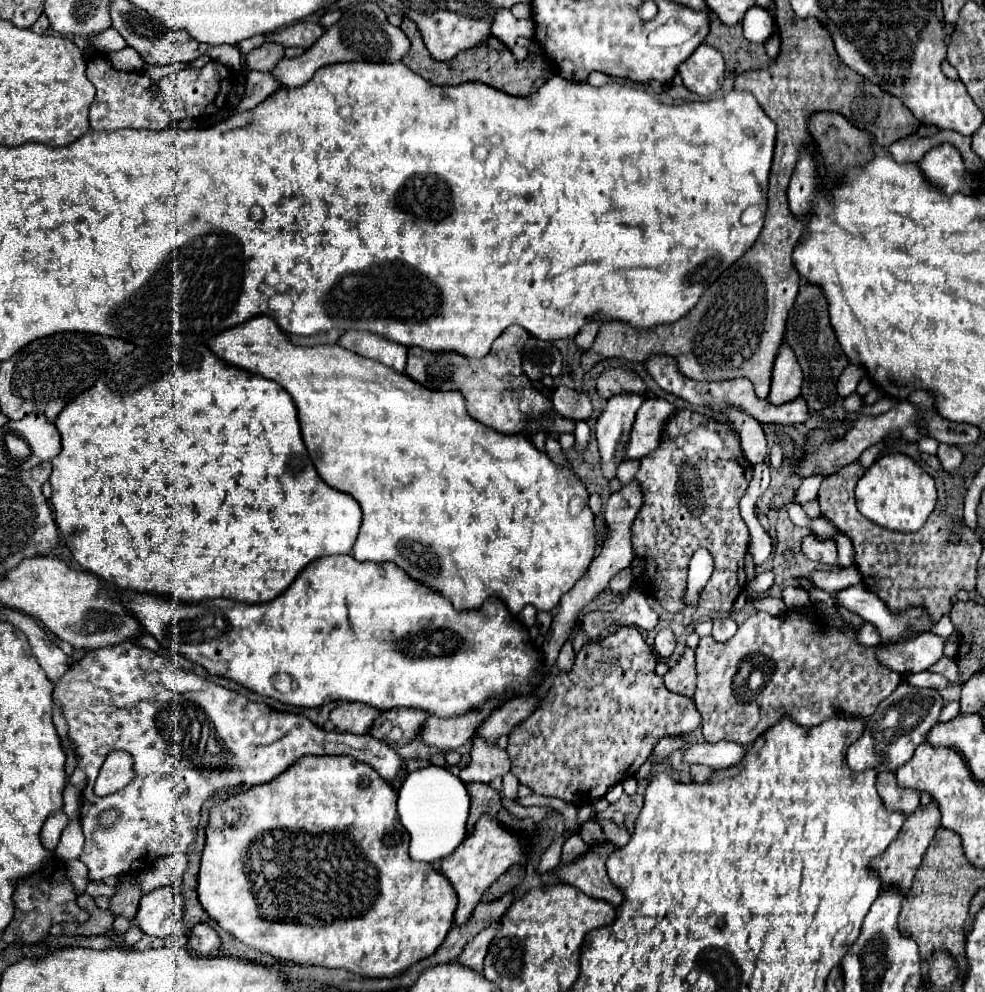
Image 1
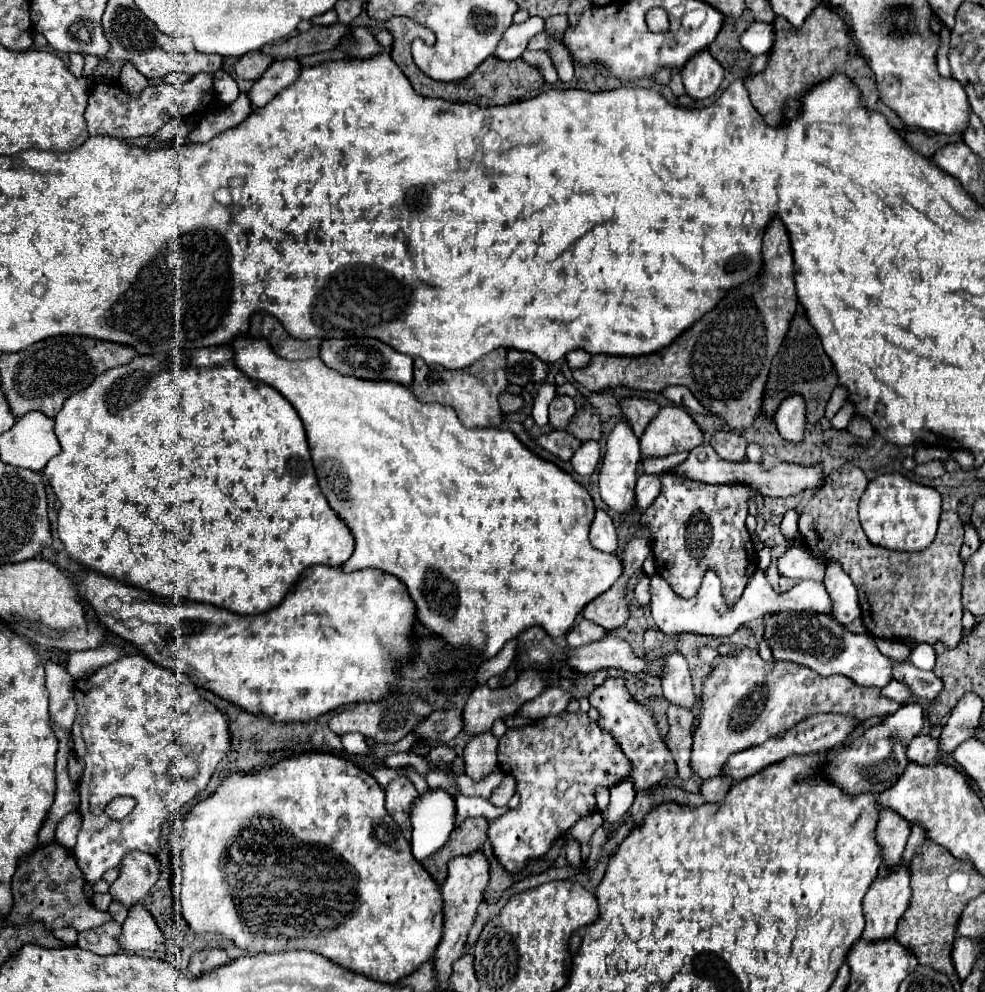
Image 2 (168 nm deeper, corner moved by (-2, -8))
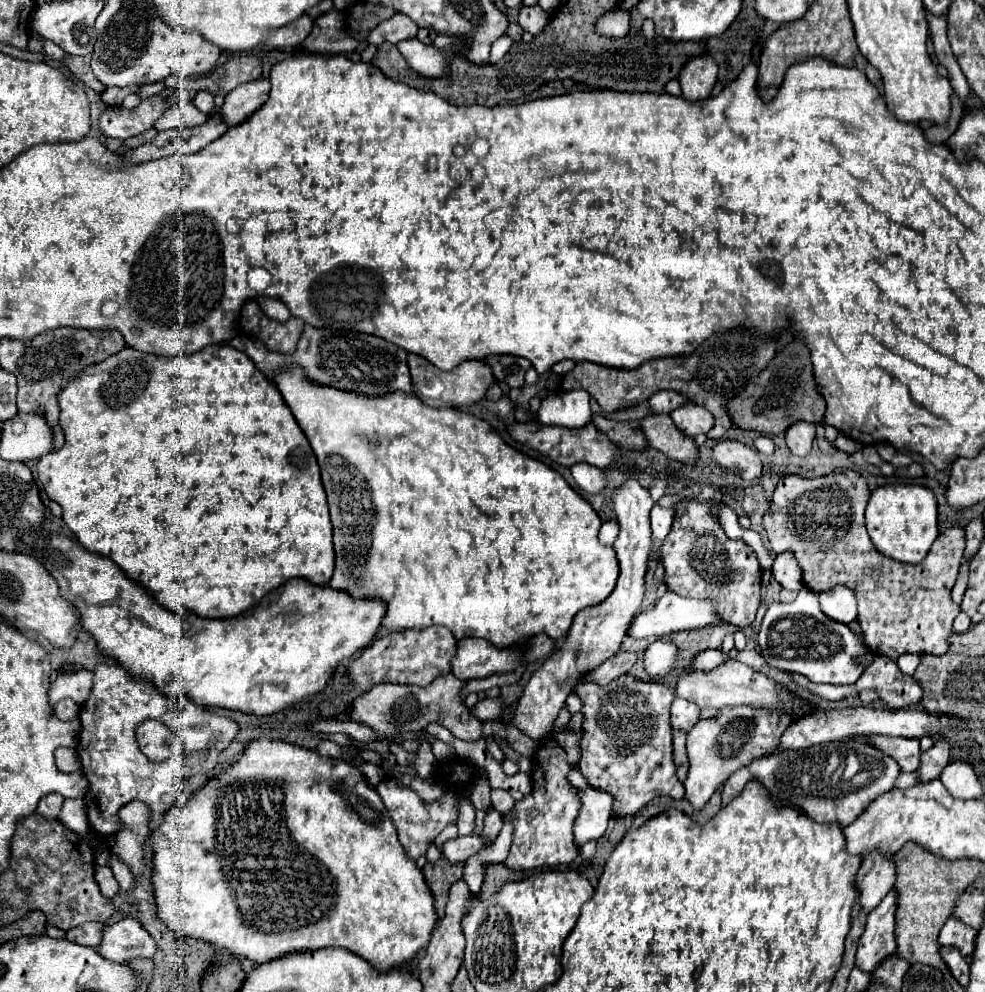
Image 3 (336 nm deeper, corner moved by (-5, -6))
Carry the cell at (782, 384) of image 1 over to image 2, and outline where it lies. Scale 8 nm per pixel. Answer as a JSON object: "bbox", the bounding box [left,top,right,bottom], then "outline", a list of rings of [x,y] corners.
{"bbox":[774,396,806,442],"outline":[[[790,396],[786,402],[778,406],[774,416],[776,428],[780,436],[788,442],[802,442],[806,430],[806,416],[804,416],[804,400],[800,396]]]}

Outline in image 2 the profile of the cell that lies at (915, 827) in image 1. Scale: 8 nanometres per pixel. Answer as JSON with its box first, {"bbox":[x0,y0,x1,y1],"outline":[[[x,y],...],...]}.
{"bbox":[862,864,910,942],"outline":[[[908,864],[894,866],[894,872],[884,880],[874,880],[864,896],[866,926],[862,940],[876,942],[892,938],[896,924],[910,902],[910,874]]]}

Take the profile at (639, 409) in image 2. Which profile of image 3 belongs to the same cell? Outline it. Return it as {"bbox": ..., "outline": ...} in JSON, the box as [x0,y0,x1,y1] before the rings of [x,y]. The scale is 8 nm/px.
{"bbox":[641,414,697,464],"outline":[[[647,414],[641,420],[641,430],[647,442],[653,448],[661,450],[665,456],[685,464],[695,464],[697,446],[693,438],[681,434],[681,430],[677,430],[669,414]]]}

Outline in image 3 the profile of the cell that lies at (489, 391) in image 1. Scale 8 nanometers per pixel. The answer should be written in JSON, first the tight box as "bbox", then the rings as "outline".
{"bbox":[409,354,495,408],"outline":[[[409,354],[409,368],[411,368],[415,394],[419,396],[421,402],[429,406],[455,406],[455,408],[473,406],[475,402],[487,396],[487,390],[495,382],[491,366],[483,360],[467,360],[461,366],[457,366],[453,372],[441,372],[433,364],[429,364],[425,358],[417,354]]]}

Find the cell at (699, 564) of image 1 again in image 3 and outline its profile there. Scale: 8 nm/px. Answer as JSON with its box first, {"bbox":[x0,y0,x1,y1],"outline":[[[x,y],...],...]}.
{"bbox":[629,590,723,638],"outline":[[[665,590],[665,594],[659,598],[659,602],[647,610],[637,614],[637,618],[633,620],[633,626],[629,628],[629,634],[635,638],[661,638],[679,630],[697,630],[697,628],[705,628],[705,626],[719,626],[723,624],[723,618],[717,614],[715,602],[711,598],[705,600],[683,600],[681,596],[677,596],[671,590]]]}

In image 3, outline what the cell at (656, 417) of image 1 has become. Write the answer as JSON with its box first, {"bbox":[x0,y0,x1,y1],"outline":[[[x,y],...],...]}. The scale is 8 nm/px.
{"bbox":[671,402,713,436],"outline":[[[689,402],[681,408],[675,408],[671,412],[671,418],[675,422],[675,426],[685,434],[685,436],[697,436],[697,434],[707,434],[713,428],[713,414],[709,414],[709,410]]]}

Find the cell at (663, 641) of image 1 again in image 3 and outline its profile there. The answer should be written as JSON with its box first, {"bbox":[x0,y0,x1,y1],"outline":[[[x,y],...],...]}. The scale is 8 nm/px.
{"bbox":[671,698,699,732],"outline":[[[675,698],[671,706],[671,726],[689,732],[697,720],[699,720],[699,708],[685,698]]]}

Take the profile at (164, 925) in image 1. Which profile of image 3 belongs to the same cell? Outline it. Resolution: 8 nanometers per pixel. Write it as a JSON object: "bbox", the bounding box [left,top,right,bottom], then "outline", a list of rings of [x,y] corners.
{"bbox":[99,916,157,962],"outline":[[[127,916],[105,928],[99,952],[113,962],[129,962],[137,956],[155,956],[157,942],[149,936],[137,918]]]}

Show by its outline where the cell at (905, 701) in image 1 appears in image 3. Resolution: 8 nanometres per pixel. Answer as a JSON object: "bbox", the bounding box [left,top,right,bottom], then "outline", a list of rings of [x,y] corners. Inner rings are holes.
{"bbox":[723,740,901,826],"outline":[[[845,740],[845,742],[829,742],[825,746],[811,746],[809,750],[785,752],[785,754],[769,754],[753,760],[749,766],[737,770],[723,784],[723,804],[727,806],[737,794],[741,794],[743,786],[749,780],[761,782],[769,792],[783,804],[791,804],[801,808],[809,818],[817,822],[839,822],[847,826],[865,810],[869,798],[877,798],[885,790],[891,790],[897,776],[901,774],[901,766],[869,742],[861,740]],[[849,772],[849,780],[847,780]],[[821,774],[821,788],[819,788]]]}

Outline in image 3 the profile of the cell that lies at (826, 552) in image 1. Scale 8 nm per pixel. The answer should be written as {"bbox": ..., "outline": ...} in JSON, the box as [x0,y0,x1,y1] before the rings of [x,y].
{"bbox":[819,584,857,624],"outline":[[[837,584],[831,590],[819,594],[819,602],[821,610],[825,610],[825,614],[829,614],[829,618],[835,622],[849,624],[857,618],[857,596],[845,584]]]}

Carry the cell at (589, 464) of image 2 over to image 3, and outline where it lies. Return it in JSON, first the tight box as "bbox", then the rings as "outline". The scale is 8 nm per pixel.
{"bbox":[571,462,605,492],"outline":[[[579,462],[575,466],[571,466],[571,474],[575,478],[575,482],[587,490],[587,492],[599,492],[605,482],[601,482],[601,470],[597,466],[591,466],[591,464],[585,464],[585,462]]]}

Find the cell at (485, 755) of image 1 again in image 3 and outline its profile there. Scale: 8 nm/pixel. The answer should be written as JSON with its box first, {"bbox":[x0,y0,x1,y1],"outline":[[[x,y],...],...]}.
{"bbox":[349,674,483,742],"outline":[[[453,674],[433,680],[429,686],[401,686],[401,684],[377,684],[369,692],[363,692],[349,708],[349,718],[353,722],[369,726],[377,736],[407,736],[411,732],[425,730],[427,724],[437,722],[451,730],[457,738],[465,742],[477,742],[483,738],[483,722],[469,714],[469,708],[459,700],[459,690],[463,682]]]}

